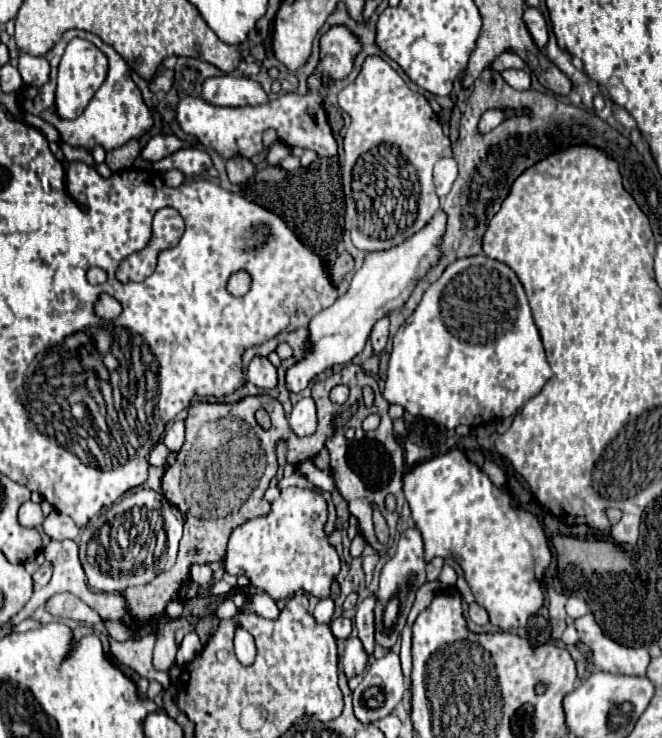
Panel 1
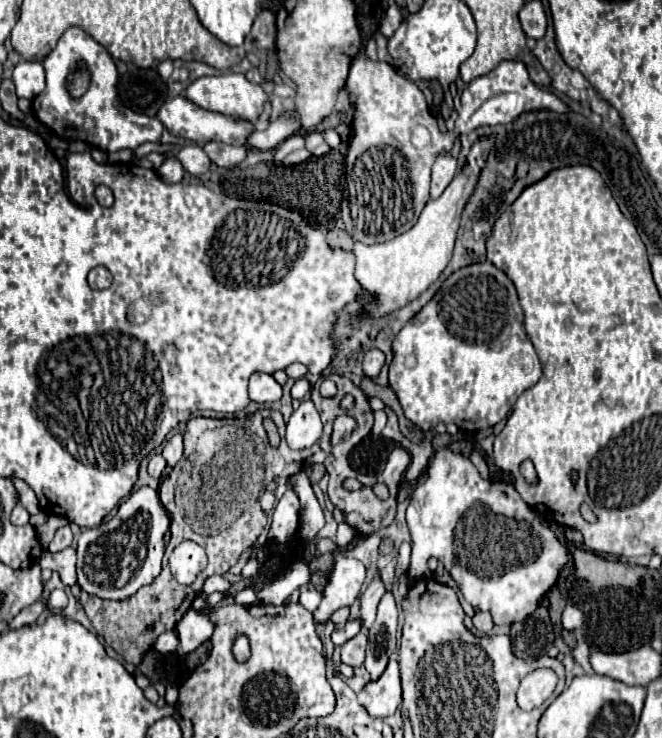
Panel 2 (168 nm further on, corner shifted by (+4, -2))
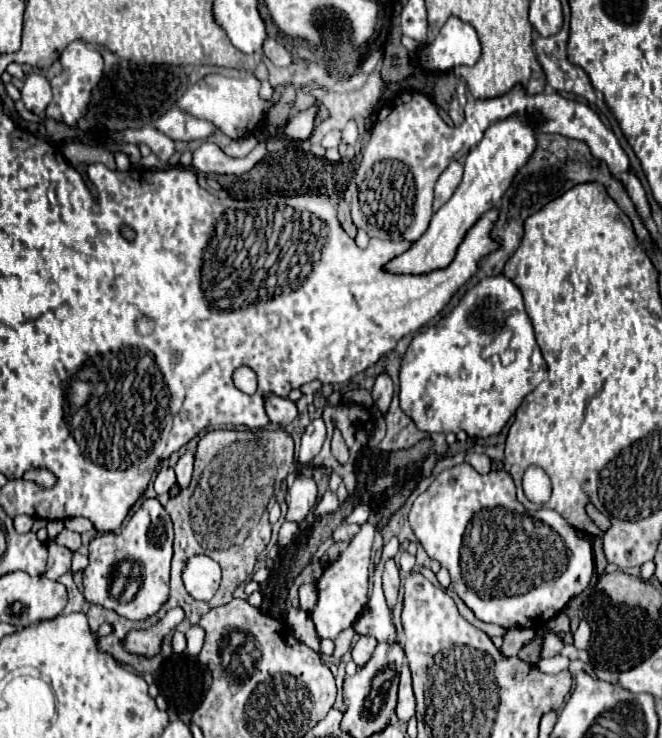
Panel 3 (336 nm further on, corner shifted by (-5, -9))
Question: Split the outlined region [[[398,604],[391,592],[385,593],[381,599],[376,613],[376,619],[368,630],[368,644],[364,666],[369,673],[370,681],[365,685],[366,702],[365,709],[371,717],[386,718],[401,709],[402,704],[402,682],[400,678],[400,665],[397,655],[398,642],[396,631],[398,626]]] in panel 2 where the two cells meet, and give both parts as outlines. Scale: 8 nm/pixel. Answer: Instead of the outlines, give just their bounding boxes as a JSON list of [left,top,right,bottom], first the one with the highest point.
[[364,592,398,682],[364,658,402,719]]

